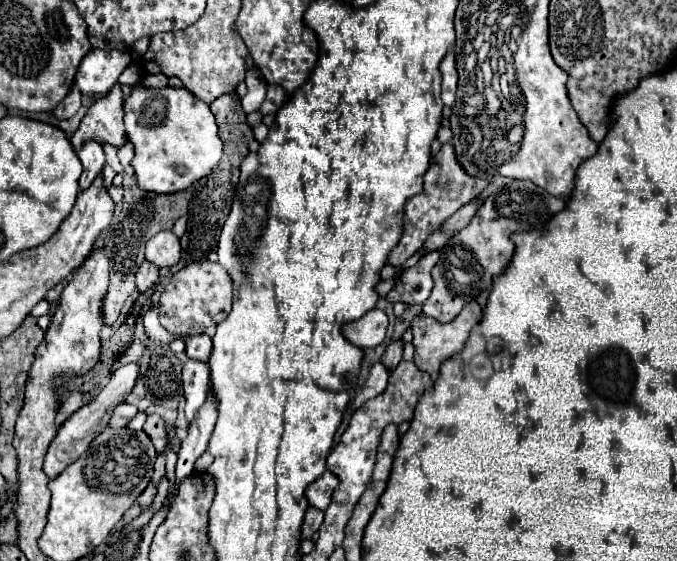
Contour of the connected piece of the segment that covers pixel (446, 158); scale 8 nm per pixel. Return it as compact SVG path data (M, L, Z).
M444 144L440 154L430 162L430 170L424 176L424 192L418 196L412 196L404 208L404 234L400 244L392 250L388 264L400 266L404 264L418 248L424 246L428 234L432 234L446 218L450 218L460 206L470 202L474 196L478 196L486 186L488 178L476 178L470 176L458 162L456 152L452 150L452 144Z

